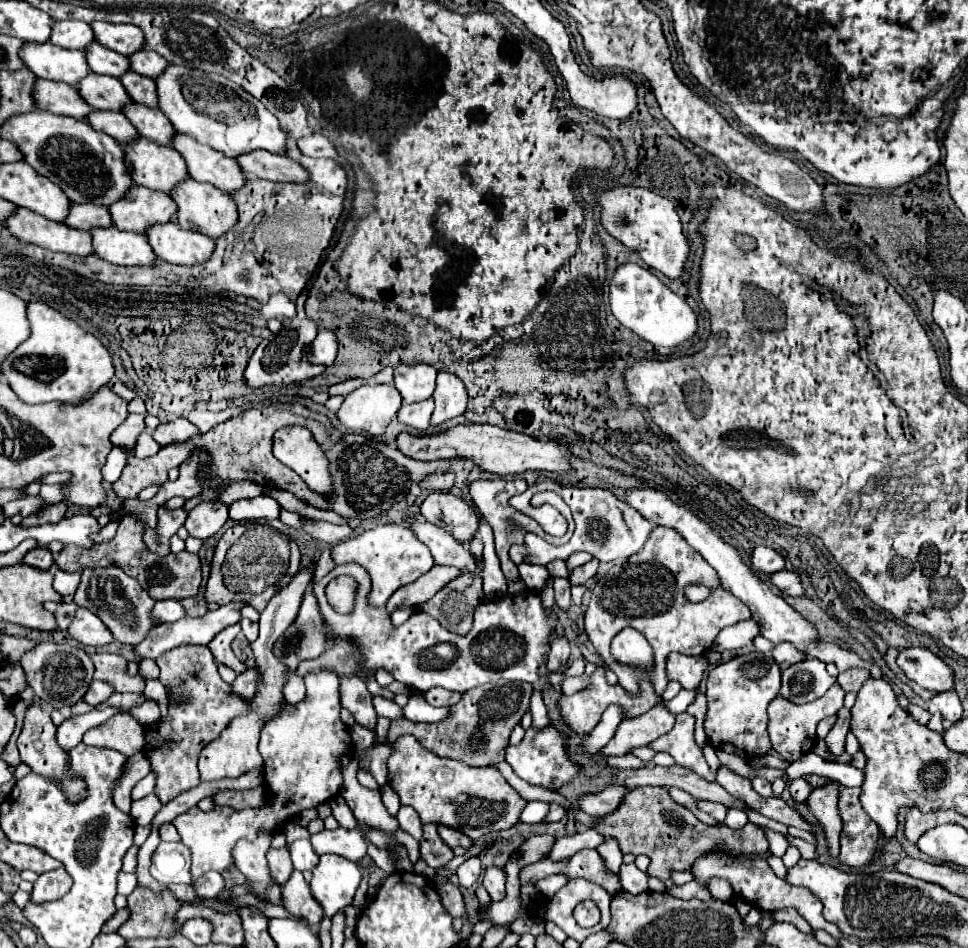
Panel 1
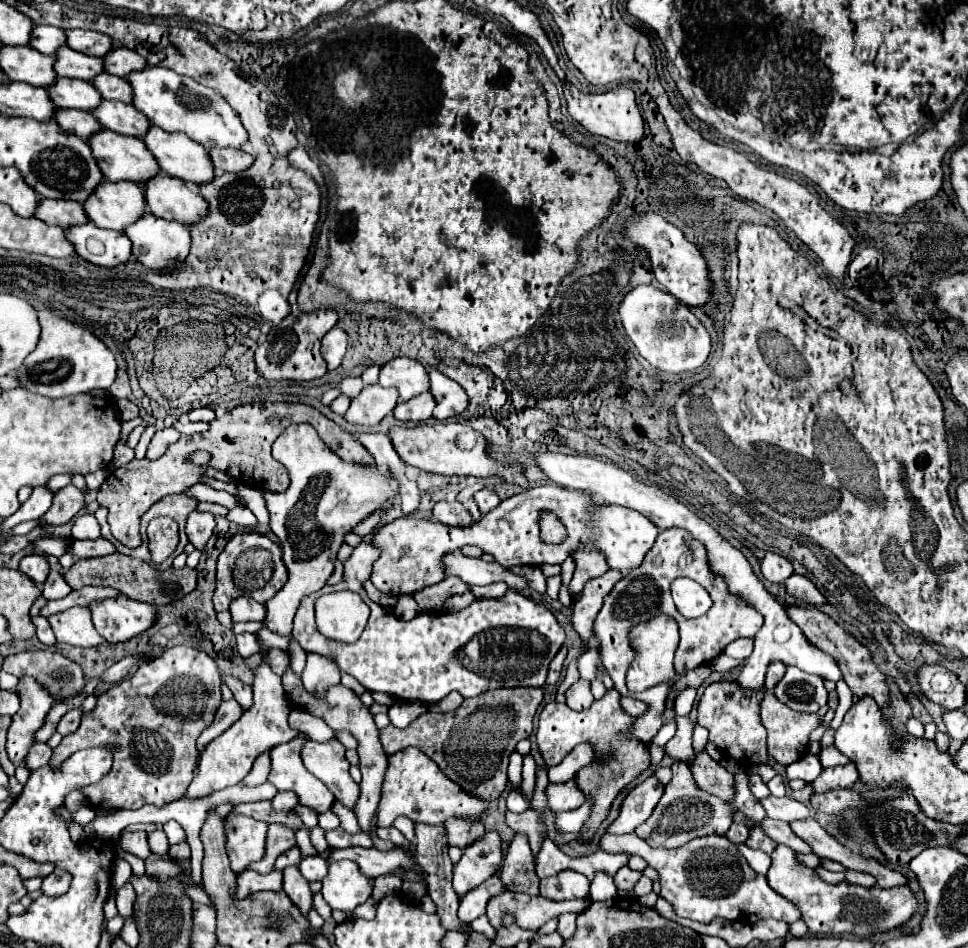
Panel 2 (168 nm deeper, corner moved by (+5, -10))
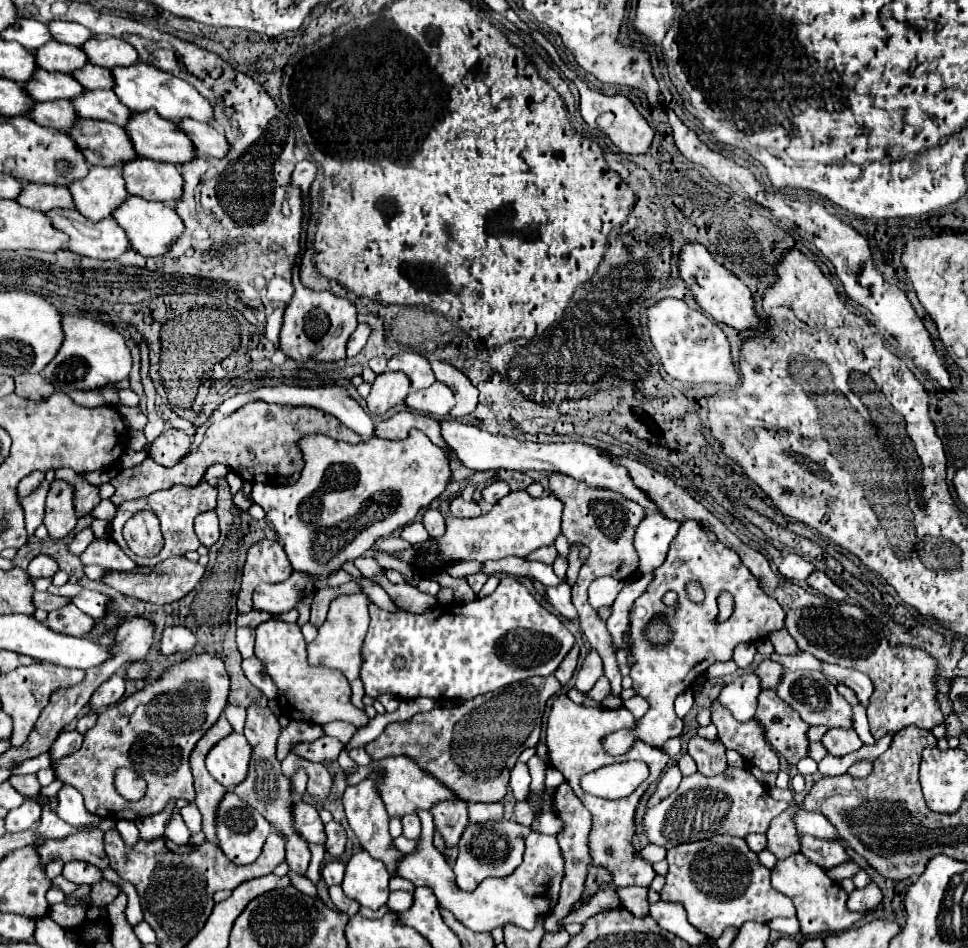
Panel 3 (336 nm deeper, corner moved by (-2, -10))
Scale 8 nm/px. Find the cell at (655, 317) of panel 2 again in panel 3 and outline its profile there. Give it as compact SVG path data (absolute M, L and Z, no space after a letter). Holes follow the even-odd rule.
M662 298L646 308L646 328L652 346L660 354L660 362L664 370L680 380L680 382L716 382L732 386L738 382L738 372L734 370L730 358L730 344L720 330L720 326L710 320L704 312L692 310L684 300L678 298Z

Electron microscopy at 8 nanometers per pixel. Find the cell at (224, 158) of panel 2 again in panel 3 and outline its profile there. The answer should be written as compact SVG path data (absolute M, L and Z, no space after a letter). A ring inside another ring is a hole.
M182 122L180 128L192 138L198 154L212 156L212 158L226 158L230 152L230 144L222 132L214 126L204 126L200 122Z

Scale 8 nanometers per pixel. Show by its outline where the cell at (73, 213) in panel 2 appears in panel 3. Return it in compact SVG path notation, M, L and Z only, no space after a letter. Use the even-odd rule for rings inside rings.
M22 184L22 194L20 194L18 202L22 206L38 210L38 212L50 212L54 208L76 210L76 204L74 204L70 190L60 190L58 186L28 186L28 184Z

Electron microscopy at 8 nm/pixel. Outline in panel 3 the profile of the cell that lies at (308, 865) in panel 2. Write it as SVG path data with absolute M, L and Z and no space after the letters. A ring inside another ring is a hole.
M338 860L328 862L328 864L322 868L322 876L324 876L324 880L326 880L328 886L340 884L342 878L344 878L344 864L340 864Z

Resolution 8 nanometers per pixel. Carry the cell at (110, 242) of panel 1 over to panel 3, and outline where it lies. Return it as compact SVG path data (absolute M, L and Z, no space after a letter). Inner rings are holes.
M52 210L48 218L58 230L70 236L68 248L80 256L116 260L130 248L126 232L114 218L90 222L78 210Z

